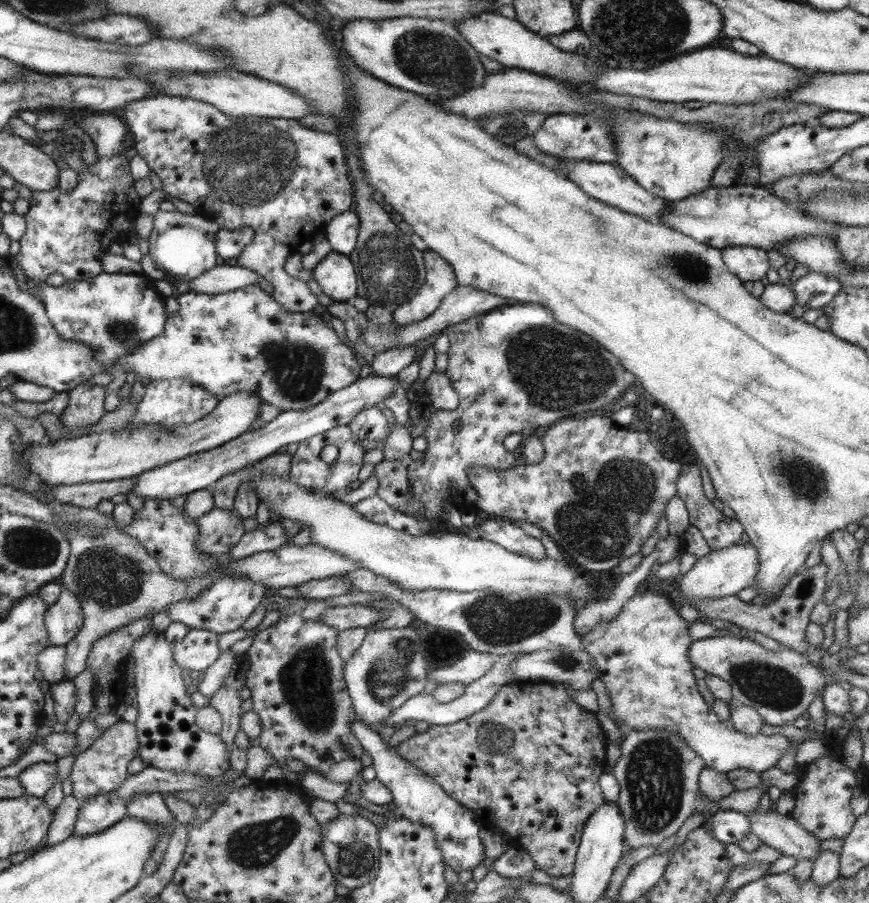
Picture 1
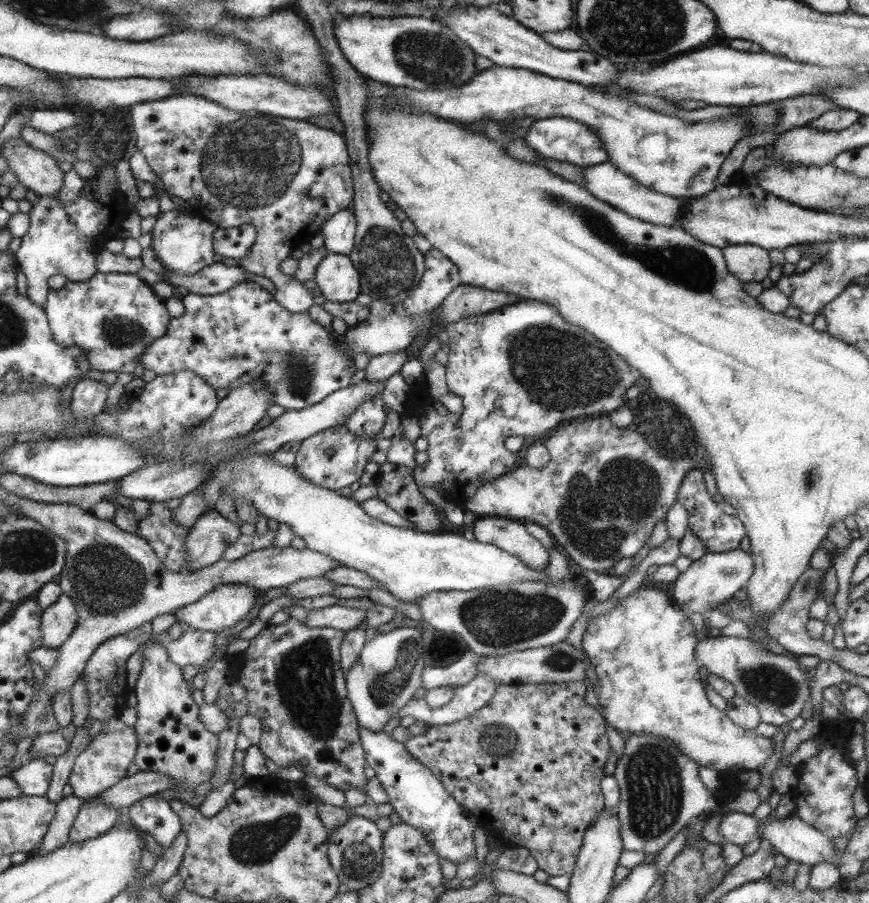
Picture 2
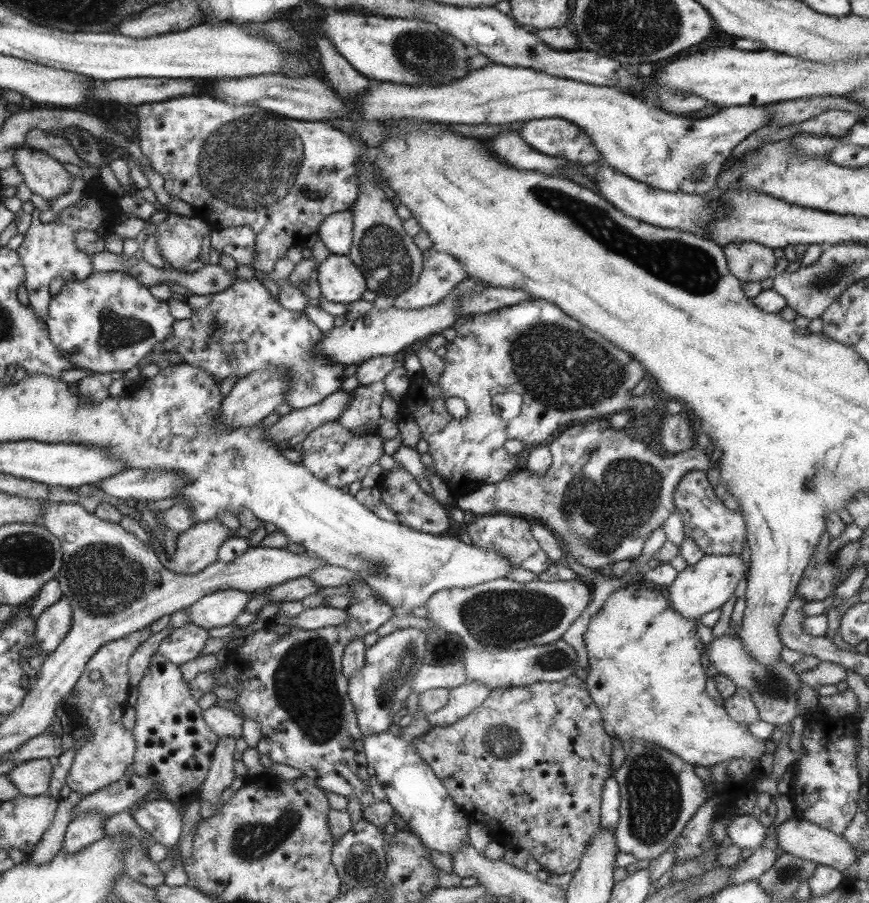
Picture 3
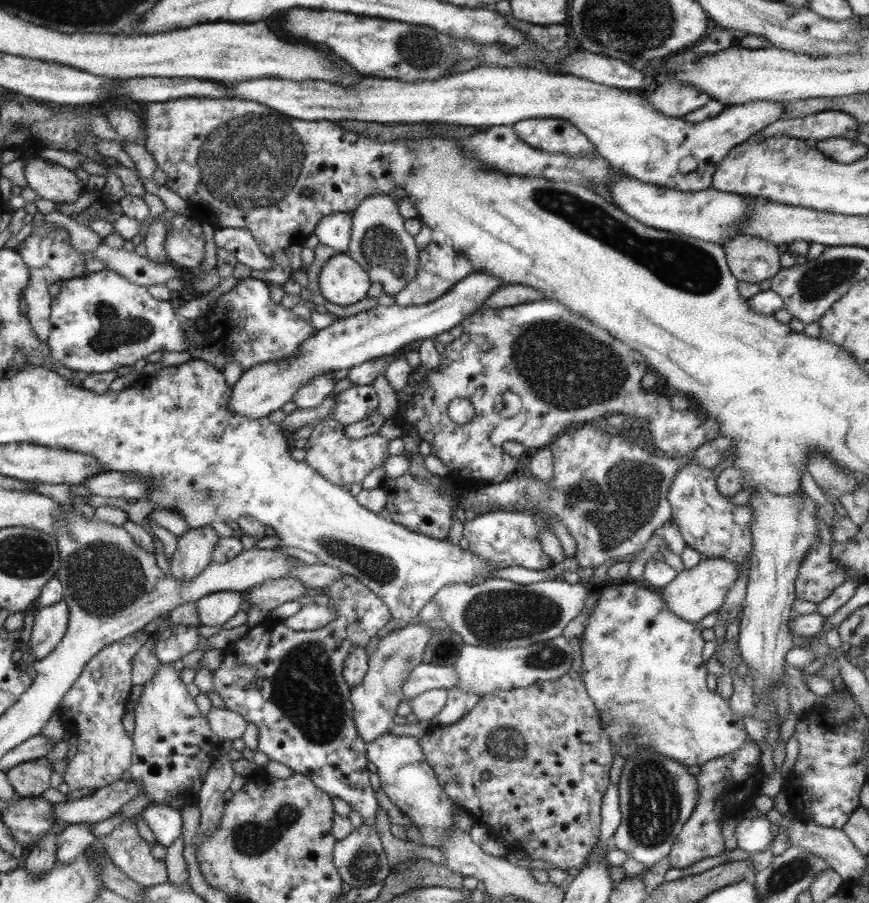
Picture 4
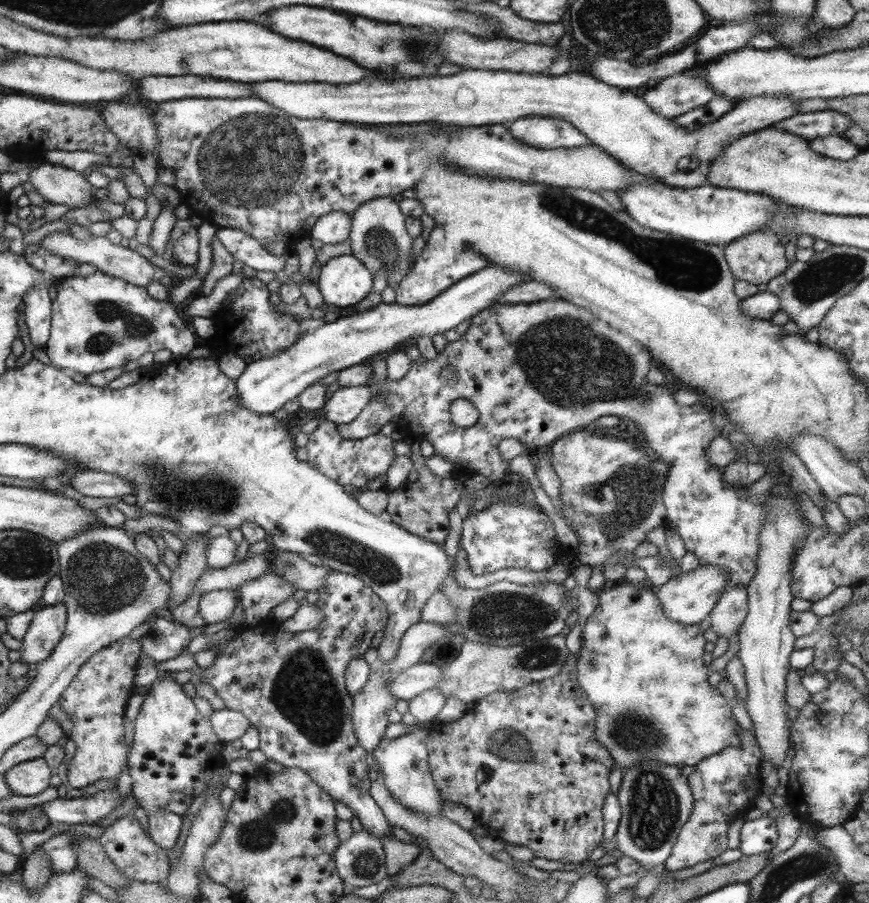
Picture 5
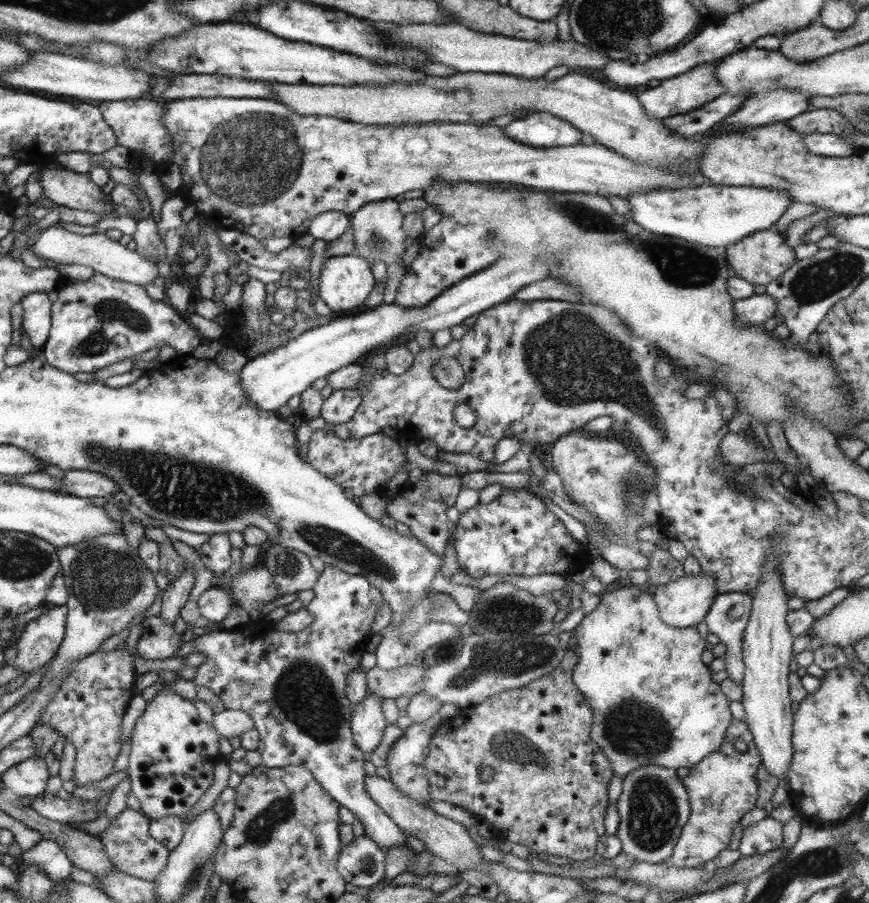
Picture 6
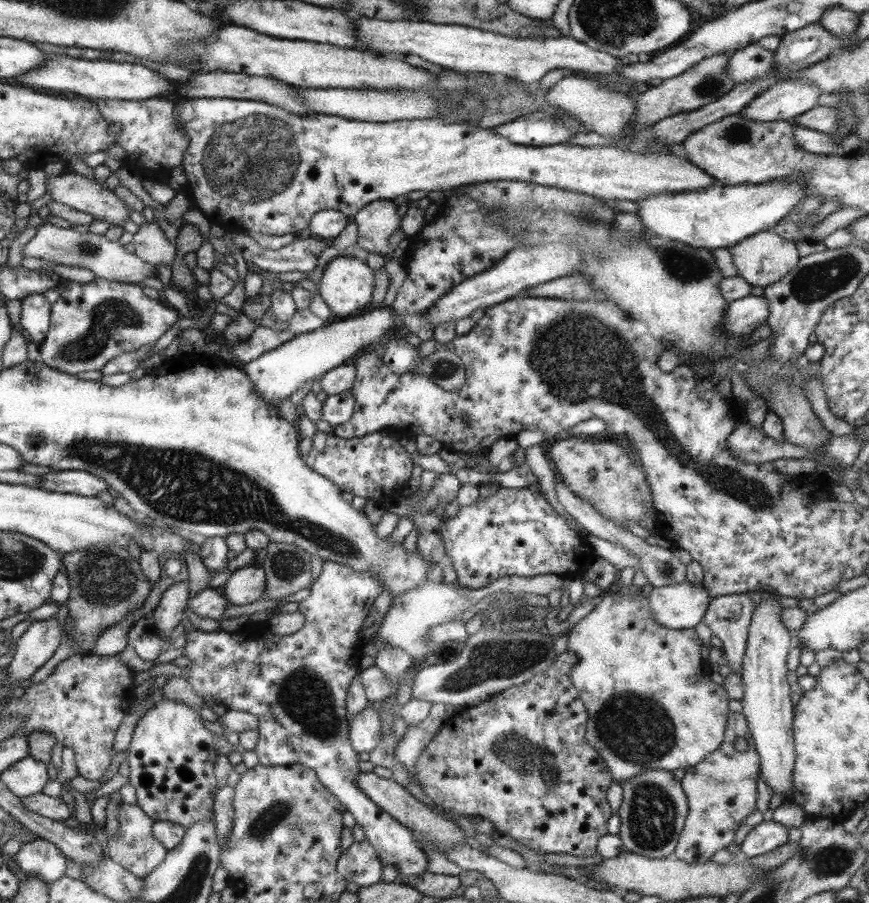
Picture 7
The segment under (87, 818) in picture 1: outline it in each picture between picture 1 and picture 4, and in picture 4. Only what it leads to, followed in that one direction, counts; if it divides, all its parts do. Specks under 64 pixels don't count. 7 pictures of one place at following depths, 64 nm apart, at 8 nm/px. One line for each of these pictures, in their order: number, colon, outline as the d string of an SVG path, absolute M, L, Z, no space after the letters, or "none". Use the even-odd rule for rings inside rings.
2: M83 802L77 818L71 824L67 844L83 844L87 840L93 840L93 838L107 834L113 828L119 814L121 814L121 810L115 810L107 804L101 804L101 802L85 804Z
3: M77 816L67 826L67 832L63 836L63 850L65 854L77 854L79 850L99 842L103 838L101 824L105 818L101 816Z
4: M69 824L65 830L61 830L61 834L55 840L55 846L57 846L57 852L55 852L57 862L55 864L69 866L91 844L97 844L97 840L87 830L87 824Z

